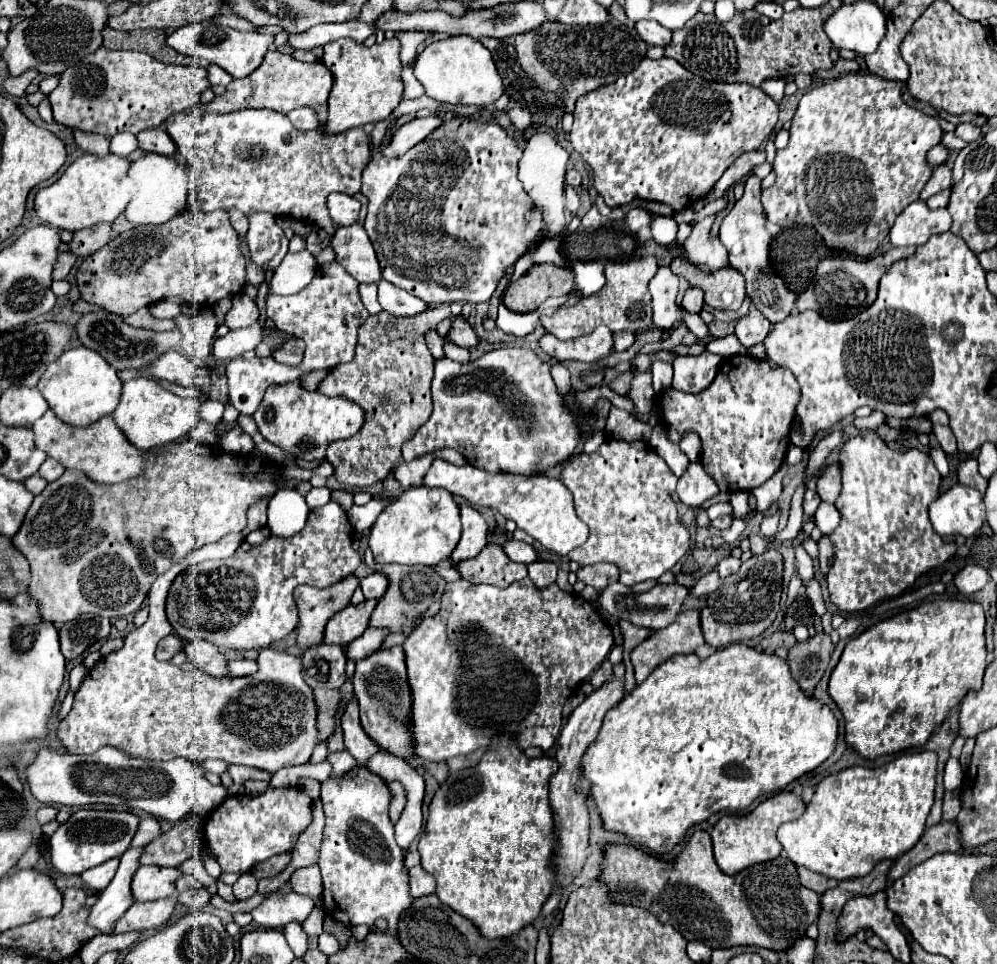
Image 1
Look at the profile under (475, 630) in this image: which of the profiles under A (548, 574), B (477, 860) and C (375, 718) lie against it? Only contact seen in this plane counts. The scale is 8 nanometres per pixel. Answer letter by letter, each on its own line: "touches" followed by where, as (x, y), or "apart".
A: touches (538, 587)
B: touches (506, 734)
C: touches (411, 702)

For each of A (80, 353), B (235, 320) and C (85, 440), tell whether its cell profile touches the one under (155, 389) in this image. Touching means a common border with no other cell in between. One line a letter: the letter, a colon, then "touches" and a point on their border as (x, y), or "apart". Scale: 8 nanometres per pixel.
A: touches (119, 399)
B: apart
C: touches (125, 435)

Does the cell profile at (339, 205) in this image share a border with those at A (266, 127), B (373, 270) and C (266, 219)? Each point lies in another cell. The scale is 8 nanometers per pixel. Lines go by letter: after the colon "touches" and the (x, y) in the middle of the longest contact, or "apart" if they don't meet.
A: touches (327, 207)
B: touches (348, 224)
C: apart

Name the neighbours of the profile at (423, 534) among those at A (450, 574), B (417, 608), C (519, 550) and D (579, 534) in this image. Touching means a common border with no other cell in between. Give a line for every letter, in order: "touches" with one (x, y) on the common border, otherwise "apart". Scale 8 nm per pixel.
A: touches (441, 561)
B: touches (403, 564)
C: apart
D: touches (438, 487)

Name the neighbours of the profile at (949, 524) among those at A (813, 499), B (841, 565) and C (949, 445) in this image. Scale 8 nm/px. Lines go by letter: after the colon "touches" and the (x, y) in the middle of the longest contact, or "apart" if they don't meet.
A: apart
B: touches (930, 520)
C: apart

